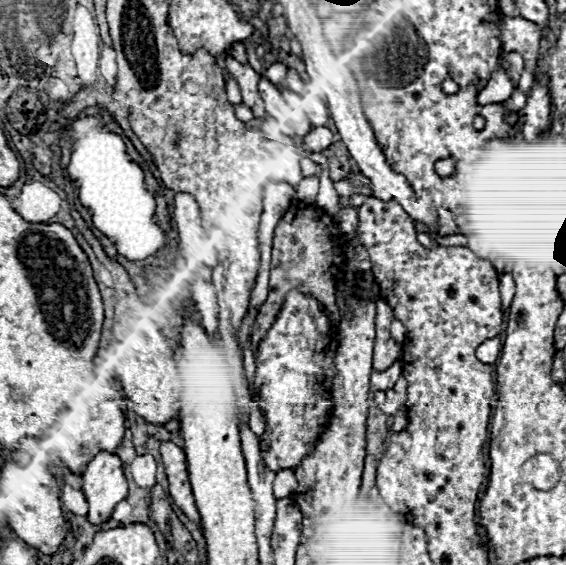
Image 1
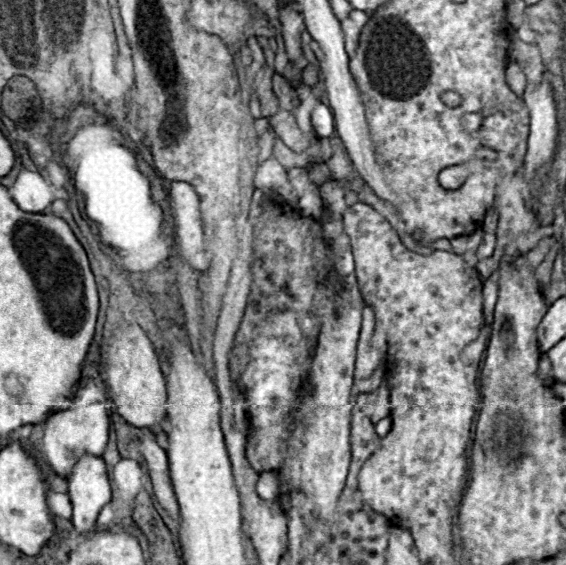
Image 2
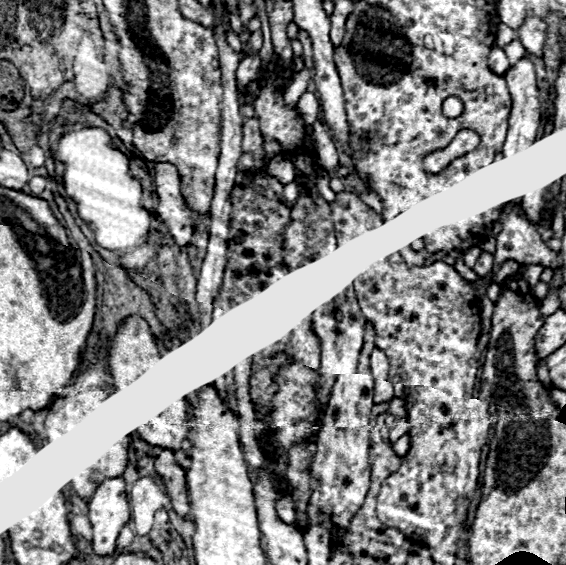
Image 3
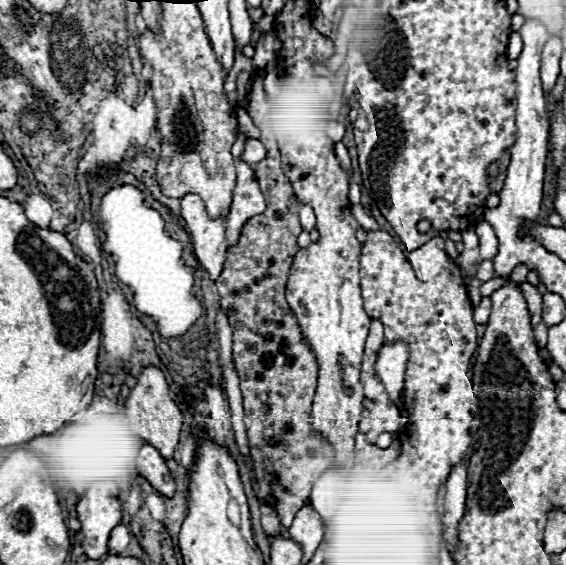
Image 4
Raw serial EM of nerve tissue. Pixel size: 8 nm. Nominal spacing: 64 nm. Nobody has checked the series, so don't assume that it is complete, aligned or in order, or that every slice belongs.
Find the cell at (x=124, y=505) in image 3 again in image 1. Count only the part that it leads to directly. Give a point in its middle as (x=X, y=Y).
(x=104, y=485)

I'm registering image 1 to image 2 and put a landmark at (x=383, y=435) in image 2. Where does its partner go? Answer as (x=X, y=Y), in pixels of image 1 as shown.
(x=399, y=433)

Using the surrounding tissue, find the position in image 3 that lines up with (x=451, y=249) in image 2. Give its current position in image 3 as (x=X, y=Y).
(x=450, y=260)

